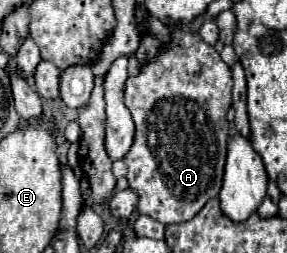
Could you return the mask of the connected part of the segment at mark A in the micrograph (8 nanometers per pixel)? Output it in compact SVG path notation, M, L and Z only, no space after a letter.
M173 29L173 43L161 51L155 63L147 63L141 67L137 77L127 79L125 89L125 105L135 121L135 141L129 153L125 155L125 163L129 167L127 179L129 187L139 193L137 211L141 215L149 215L163 225L183 223L193 219L207 201L217 197L223 179L225 167L225 151L229 139L229 123L225 119L231 107L231 67L223 63L215 47L207 45L201 37L193 33L183 33L181 29Z

